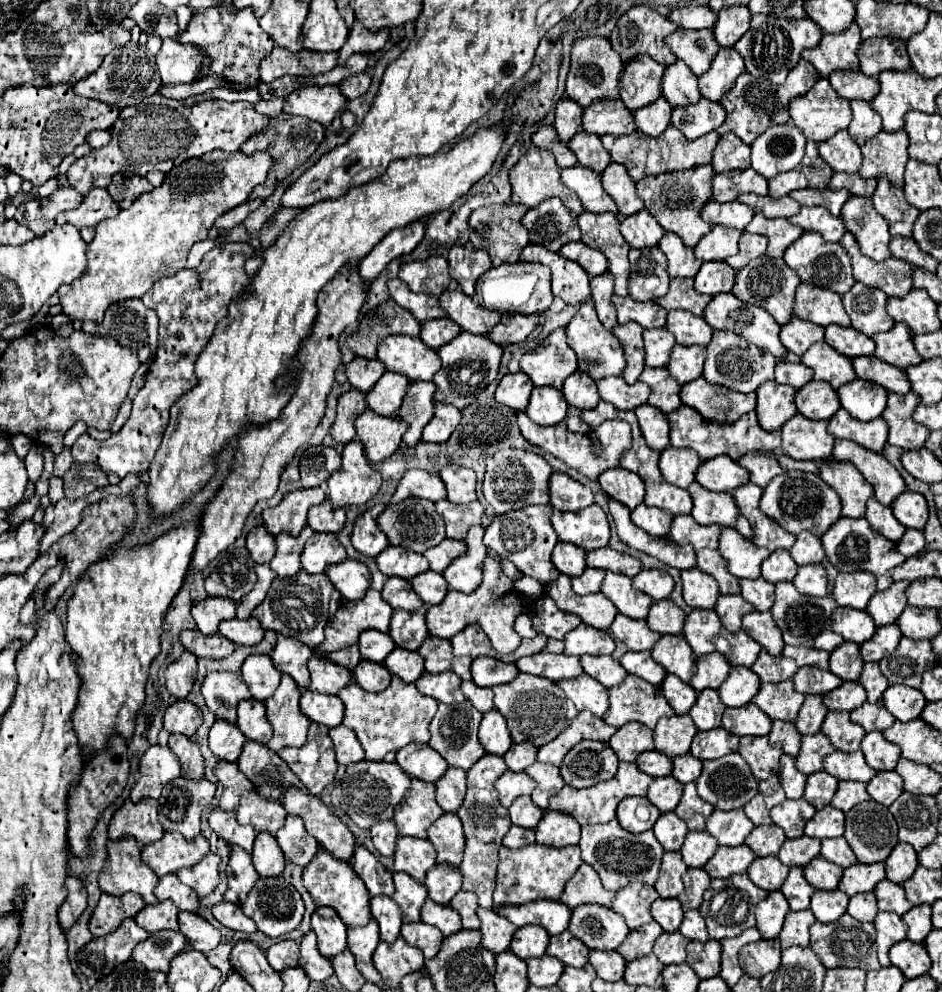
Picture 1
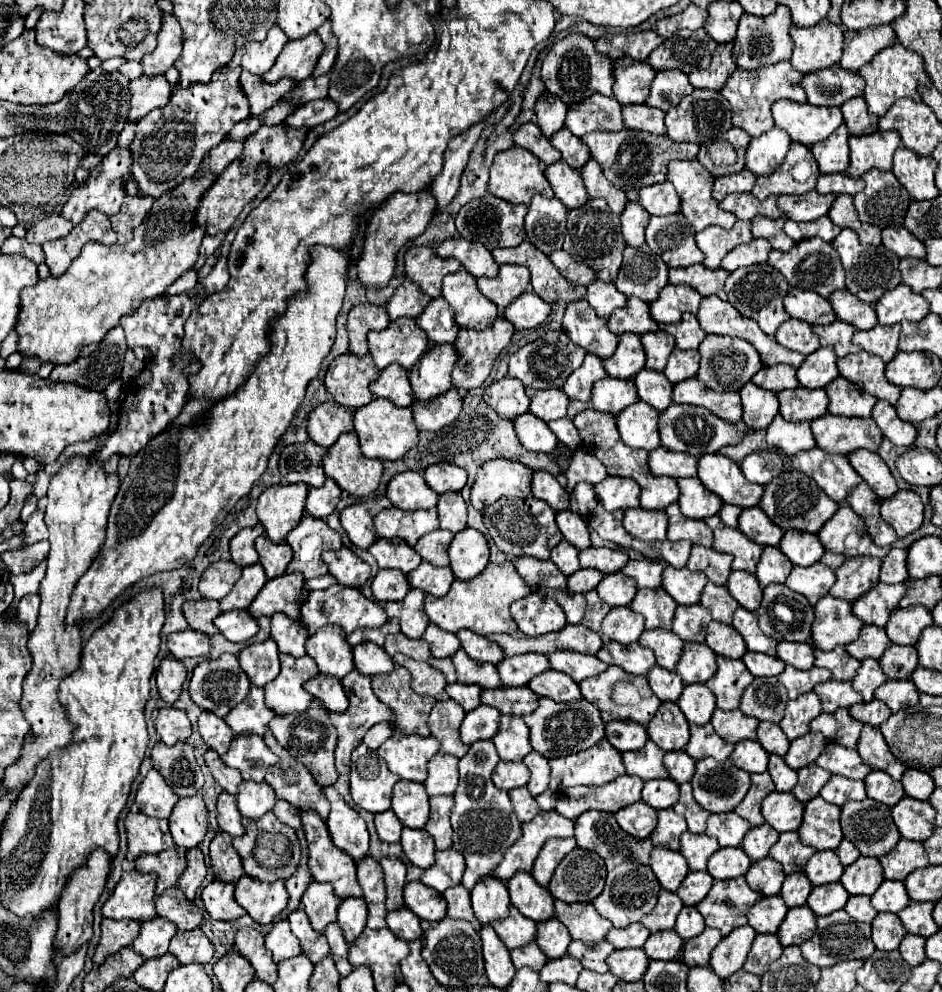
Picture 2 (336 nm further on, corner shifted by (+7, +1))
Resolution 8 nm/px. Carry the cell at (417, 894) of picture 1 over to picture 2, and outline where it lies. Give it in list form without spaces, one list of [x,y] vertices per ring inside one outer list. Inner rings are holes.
[[[381,858],[381,866],[385,870],[385,886],[387,886],[387,910],[403,906],[403,888],[405,888],[405,864],[399,858]]]

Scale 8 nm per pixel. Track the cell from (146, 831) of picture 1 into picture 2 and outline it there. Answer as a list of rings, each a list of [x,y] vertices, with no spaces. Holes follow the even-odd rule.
[[[127,814],[125,818],[127,828],[127,860],[135,860],[141,854],[155,854],[165,848],[173,846],[173,838],[169,834],[169,826],[165,820],[151,818],[145,814]]]

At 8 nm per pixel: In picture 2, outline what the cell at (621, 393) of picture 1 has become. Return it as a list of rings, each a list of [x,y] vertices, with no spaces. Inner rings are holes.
[[[603,378],[591,388],[591,406],[599,412],[609,412],[617,416],[627,406],[639,400],[635,392],[635,382],[619,378]]]

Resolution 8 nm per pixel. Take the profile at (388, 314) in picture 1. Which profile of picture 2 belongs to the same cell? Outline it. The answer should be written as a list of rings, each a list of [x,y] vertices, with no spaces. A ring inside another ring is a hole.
[[[359,304],[349,312],[347,330],[349,330],[349,352],[355,356],[365,356],[367,348],[367,332],[385,330],[389,326],[389,314],[383,306],[375,304]]]

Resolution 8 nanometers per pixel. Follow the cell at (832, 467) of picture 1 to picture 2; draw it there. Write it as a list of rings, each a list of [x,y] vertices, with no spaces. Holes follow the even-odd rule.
[[[819,448],[797,452],[789,456],[791,468],[813,478],[827,496],[841,502],[845,494],[861,482],[861,476],[853,470],[849,460],[839,460],[839,456],[827,456],[827,452],[819,452]]]

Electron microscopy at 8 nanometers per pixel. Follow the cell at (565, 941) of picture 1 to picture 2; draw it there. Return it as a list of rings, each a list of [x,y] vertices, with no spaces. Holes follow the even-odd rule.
[[[549,918],[545,922],[537,922],[535,942],[547,954],[547,958],[561,958],[567,954],[571,936],[569,936],[567,928],[557,918]]]

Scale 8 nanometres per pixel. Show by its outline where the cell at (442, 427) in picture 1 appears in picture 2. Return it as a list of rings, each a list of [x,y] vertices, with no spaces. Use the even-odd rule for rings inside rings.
[[[449,390],[429,402],[415,400],[411,404],[411,410],[419,430],[441,430],[459,416],[461,396],[457,390]]]

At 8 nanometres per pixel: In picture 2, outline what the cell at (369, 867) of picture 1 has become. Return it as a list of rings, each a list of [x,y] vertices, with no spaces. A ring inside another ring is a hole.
[[[325,786],[323,794],[331,802],[331,812],[325,822],[333,842],[355,860],[367,856],[369,832],[365,820],[339,796],[333,786]]]

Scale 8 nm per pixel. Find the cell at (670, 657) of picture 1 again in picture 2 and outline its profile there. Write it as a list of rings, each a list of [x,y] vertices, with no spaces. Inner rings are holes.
[[[645,630],[639,638],[639,644],[647,646],[655,652],[659,666],[663,666],[667,670],[675,670],[681,650],[683,650],[683,640],[679,640],[679,636],[675,636],[675,632]]]

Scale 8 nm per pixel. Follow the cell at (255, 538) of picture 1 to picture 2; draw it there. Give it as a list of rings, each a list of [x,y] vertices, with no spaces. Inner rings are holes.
[[[257,524],[253,528],[243,528],[233,540],[231,540],[231,560],[245,568],[259,562],[259,554],[255,550],[255,538],[263,534],[263,526]]]

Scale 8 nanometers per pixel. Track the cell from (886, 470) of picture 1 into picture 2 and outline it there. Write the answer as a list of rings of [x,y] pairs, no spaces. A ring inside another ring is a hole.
[[[855,452],[849,462],[879,498],[891,498],[899,490],[893,474],[889,472],[889,466],[881,460],[877,452]]]

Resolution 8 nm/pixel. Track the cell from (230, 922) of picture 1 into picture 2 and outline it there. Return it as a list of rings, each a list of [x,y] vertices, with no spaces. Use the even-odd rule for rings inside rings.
[[[213,880],[201,892],[205,910],[215,920],[235,920],[245,914],[245,910],[233,898],[233,884]]]

